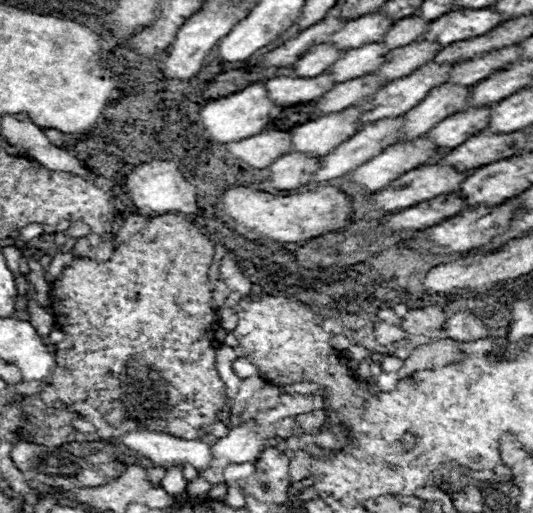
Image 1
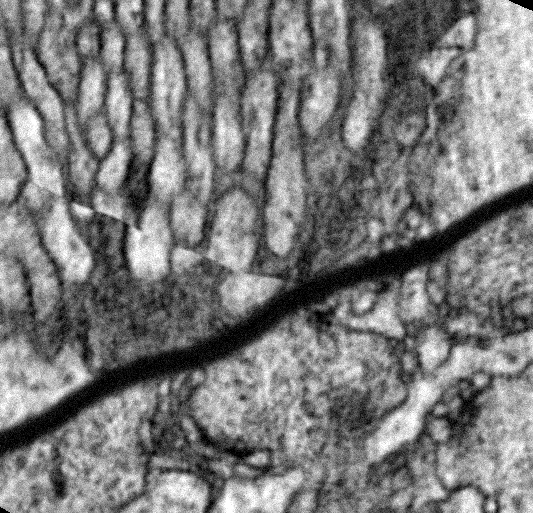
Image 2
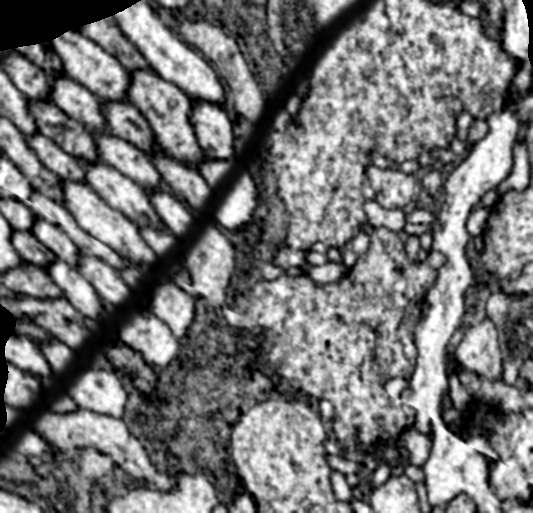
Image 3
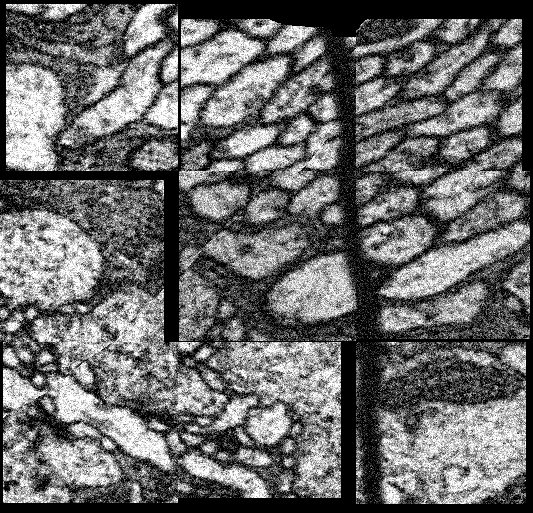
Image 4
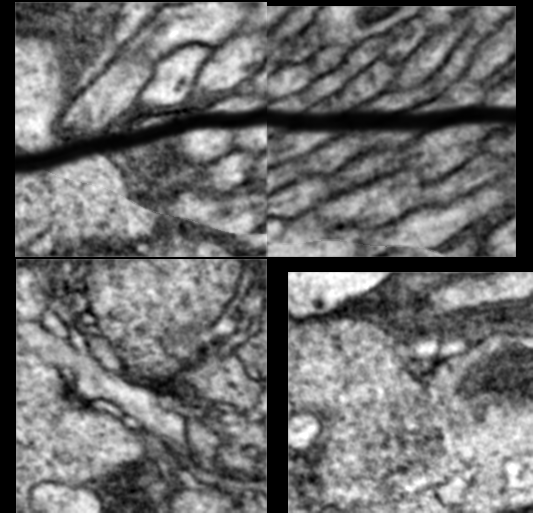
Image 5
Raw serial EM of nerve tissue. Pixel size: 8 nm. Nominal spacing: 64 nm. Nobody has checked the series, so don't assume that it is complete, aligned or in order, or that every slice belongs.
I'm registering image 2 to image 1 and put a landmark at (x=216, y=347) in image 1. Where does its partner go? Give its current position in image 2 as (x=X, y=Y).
(x=331, y=318)

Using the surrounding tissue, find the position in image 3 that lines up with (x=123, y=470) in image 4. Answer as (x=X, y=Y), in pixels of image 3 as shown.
(x=476, y=314)

